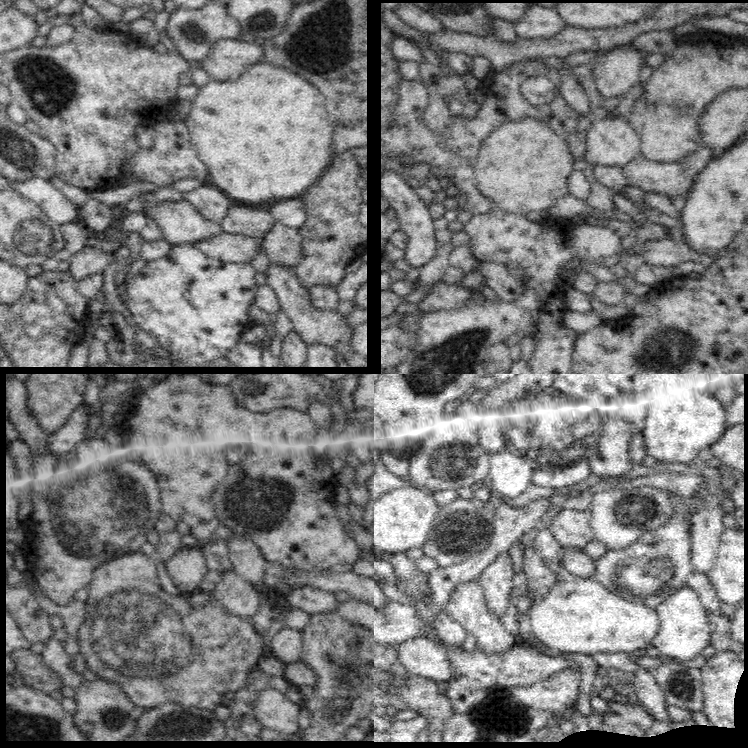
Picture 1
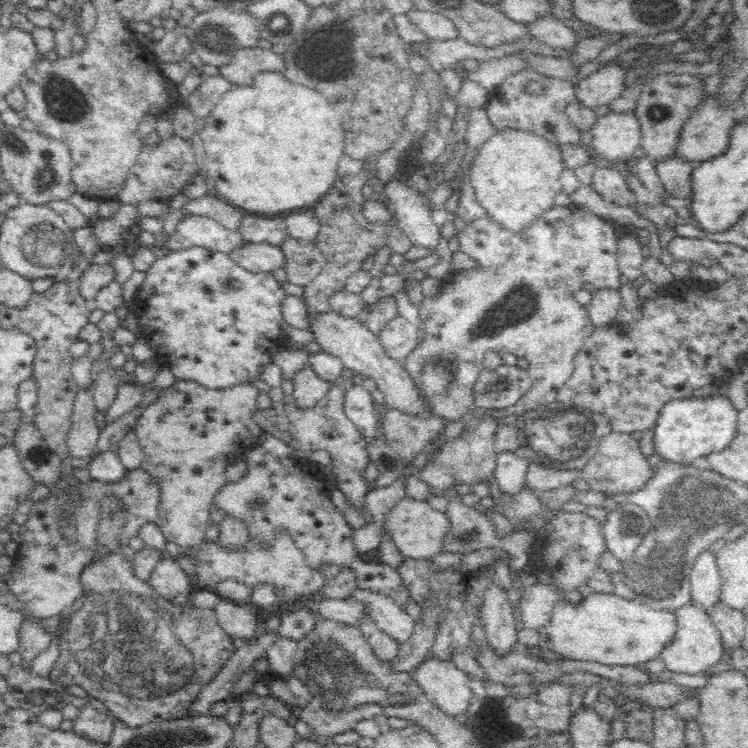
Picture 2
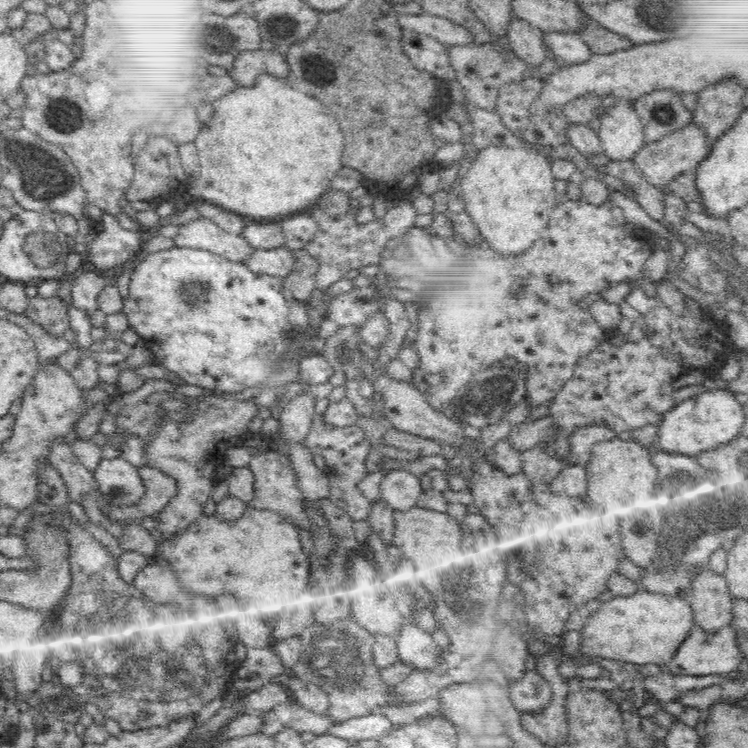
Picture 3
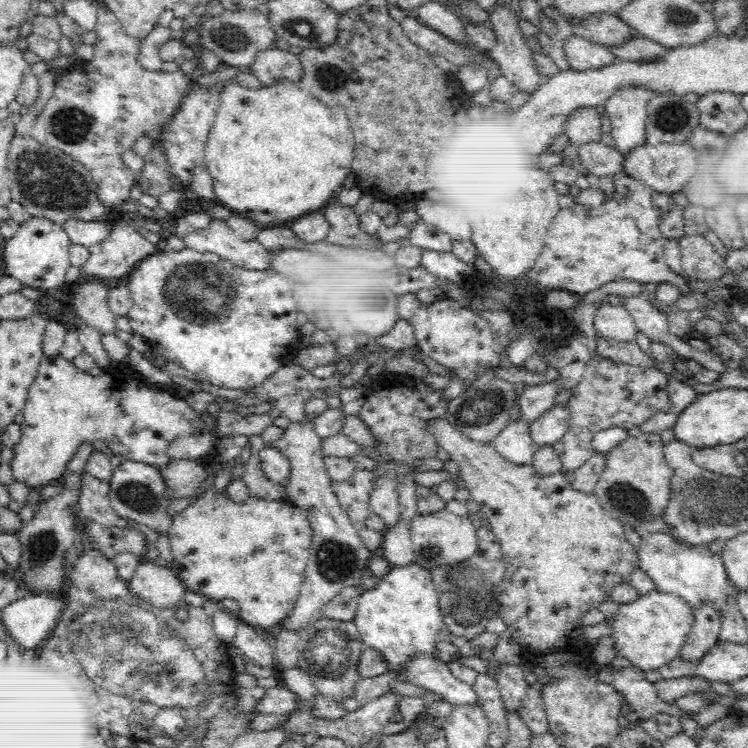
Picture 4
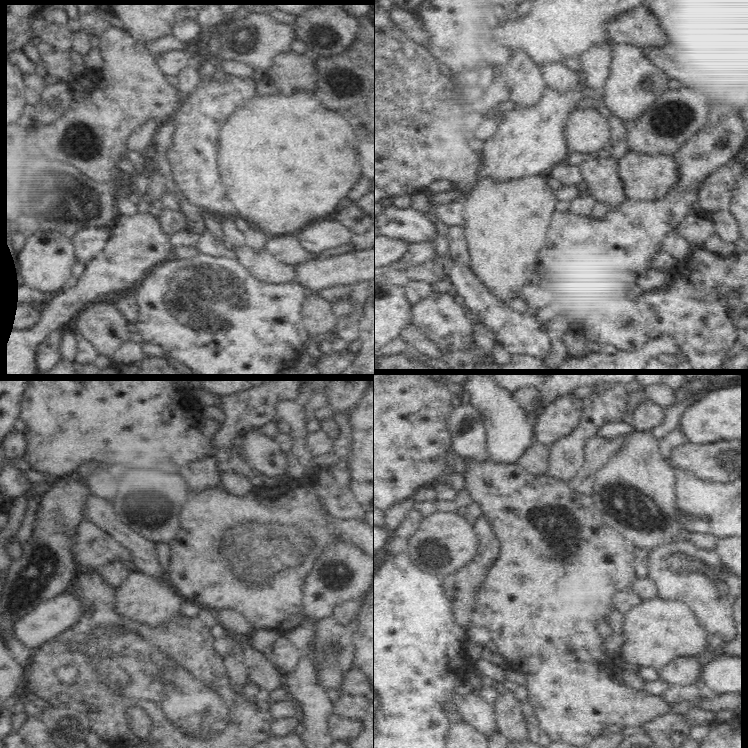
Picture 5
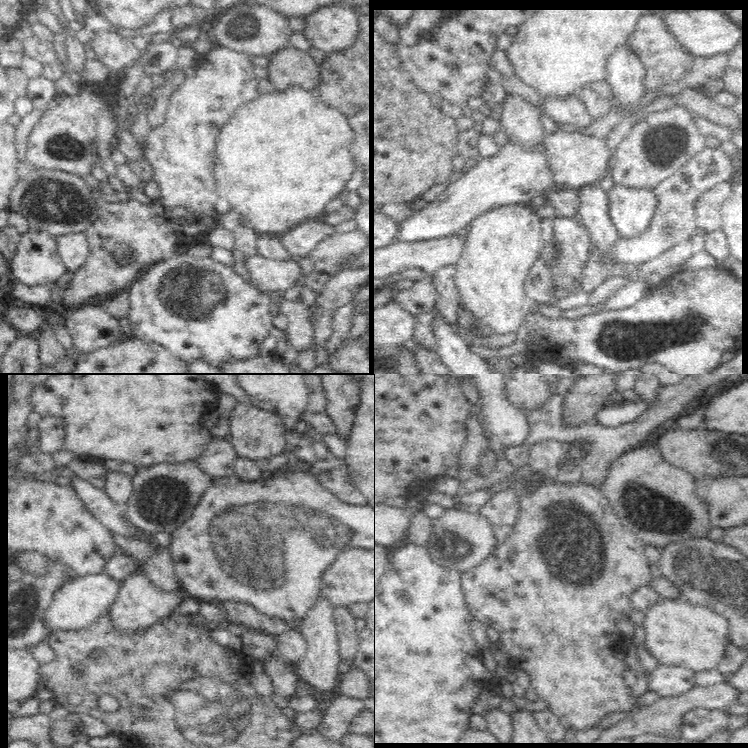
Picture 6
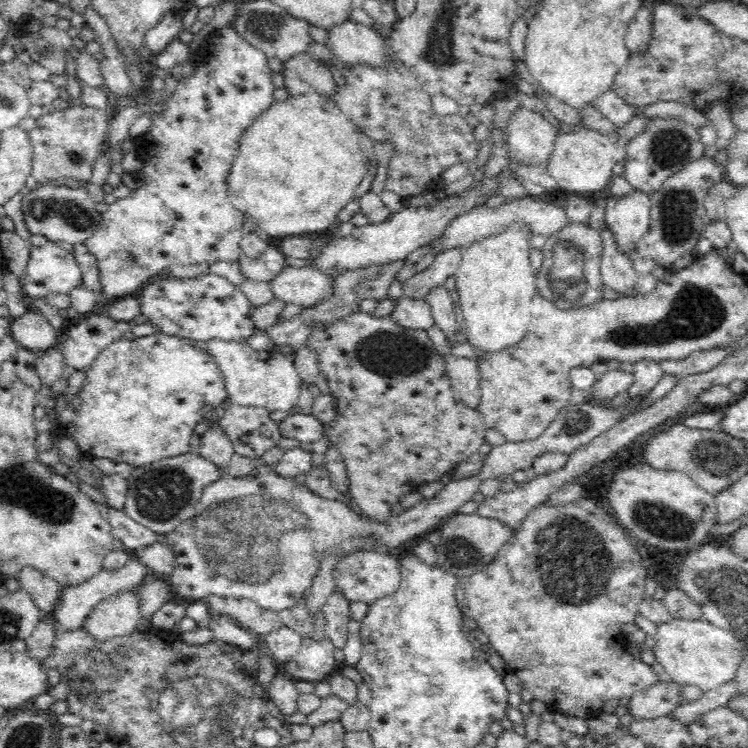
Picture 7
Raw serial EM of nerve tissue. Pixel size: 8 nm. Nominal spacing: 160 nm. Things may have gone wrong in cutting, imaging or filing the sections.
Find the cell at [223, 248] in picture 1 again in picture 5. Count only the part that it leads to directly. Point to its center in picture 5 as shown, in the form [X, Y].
[379, 251]

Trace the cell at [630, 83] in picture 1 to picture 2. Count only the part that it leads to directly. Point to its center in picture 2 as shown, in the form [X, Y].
[602, 88]

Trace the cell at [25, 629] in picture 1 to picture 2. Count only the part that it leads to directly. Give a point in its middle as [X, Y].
[34, 640]

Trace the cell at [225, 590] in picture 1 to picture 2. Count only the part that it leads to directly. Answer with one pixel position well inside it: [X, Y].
[234, 618]

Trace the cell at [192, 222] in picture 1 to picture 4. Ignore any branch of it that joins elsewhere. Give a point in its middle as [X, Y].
[219, 240]

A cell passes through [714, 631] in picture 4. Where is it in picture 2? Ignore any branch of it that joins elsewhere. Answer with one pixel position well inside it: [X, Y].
[706, 580]

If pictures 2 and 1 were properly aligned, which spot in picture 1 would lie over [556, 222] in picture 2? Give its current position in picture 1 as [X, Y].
[559, 225]

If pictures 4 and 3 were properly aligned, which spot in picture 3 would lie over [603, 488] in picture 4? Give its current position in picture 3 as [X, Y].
[598, 490]

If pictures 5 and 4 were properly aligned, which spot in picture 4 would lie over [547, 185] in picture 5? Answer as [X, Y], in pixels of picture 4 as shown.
[546, 191]

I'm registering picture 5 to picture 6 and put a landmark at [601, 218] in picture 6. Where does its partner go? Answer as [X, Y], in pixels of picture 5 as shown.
[608, 203]

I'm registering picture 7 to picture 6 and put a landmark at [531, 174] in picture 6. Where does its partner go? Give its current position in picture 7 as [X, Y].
[537, 165]

